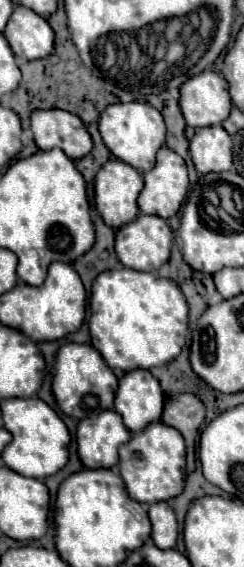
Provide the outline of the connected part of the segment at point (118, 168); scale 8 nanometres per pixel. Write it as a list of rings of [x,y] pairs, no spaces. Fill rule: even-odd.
[[[123,160],[105,162],[95,176],[95,206],[111,228],[121,228],[137,218],[137,196],[143,190],[141,174]]]

